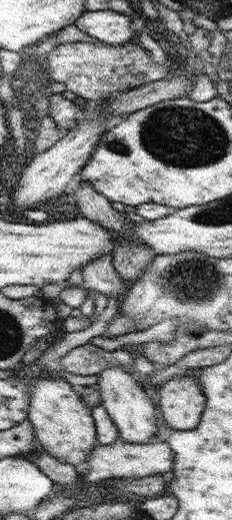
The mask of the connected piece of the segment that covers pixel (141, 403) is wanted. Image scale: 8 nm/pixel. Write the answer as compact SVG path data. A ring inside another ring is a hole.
M114 365L100 373L98 387L101 403L118 428L119 436L126 443L150 443L156 440L156 405L134 377L125 371L125 366Z

